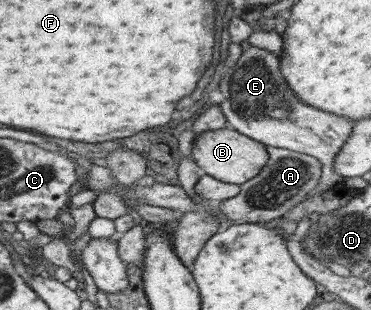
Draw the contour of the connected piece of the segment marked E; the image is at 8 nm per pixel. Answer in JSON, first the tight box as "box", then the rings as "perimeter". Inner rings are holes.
{"box":[217,45,354,199],"perimeter":[[[251,45],[245,47],[236,63],[231,68],[224,68],[217,86],[223,95],[218,107],[229,128],[265,147],[308,154],[320,162],[319,184],[306,195],[307,199],[343,181],[333,172],[331,163],[339,147],[347,140],[354,121],[303,104],[283,80],[276,54]]]}

